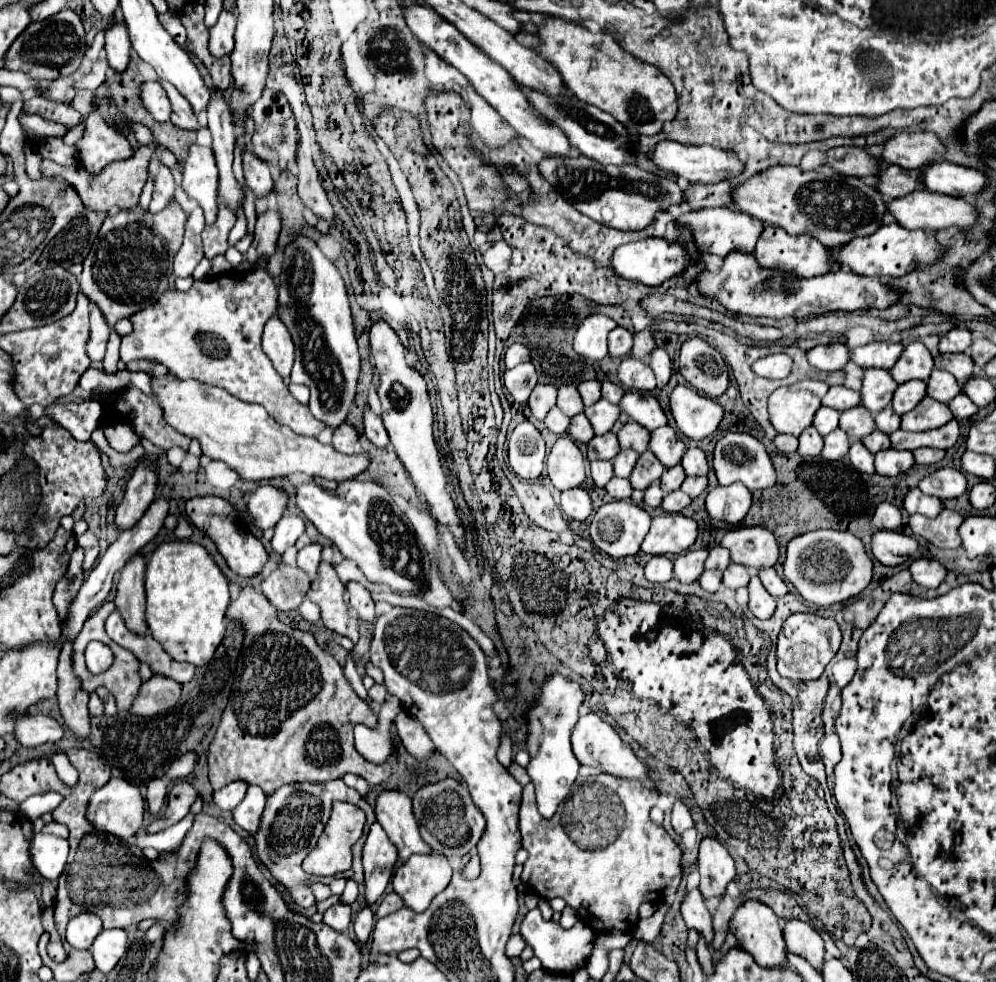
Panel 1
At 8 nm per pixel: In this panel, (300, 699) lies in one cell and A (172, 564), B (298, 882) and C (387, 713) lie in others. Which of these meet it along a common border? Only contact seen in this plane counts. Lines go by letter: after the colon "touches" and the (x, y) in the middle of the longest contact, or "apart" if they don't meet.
A: touches (226, 610)
B: touches (302, 783)
C: touches (356, 748)

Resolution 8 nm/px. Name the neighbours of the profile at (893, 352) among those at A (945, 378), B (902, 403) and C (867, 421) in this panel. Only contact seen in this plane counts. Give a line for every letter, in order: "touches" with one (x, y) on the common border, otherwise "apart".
A: apart
B: apart
C: apart

